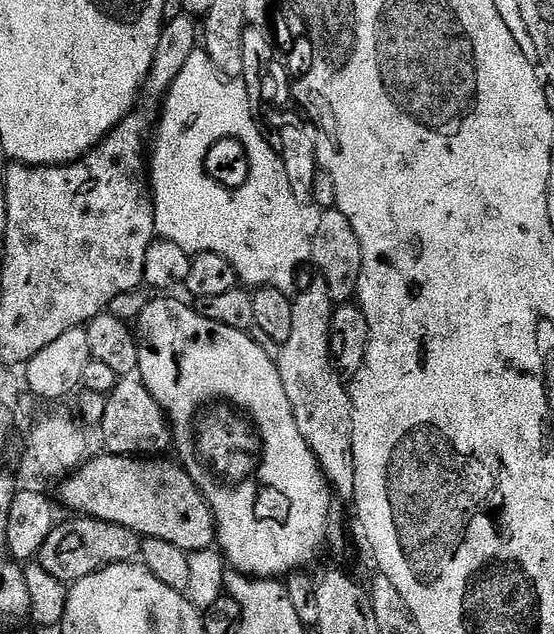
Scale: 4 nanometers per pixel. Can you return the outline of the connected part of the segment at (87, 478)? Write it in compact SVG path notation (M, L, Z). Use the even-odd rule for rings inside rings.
M101 454L83 464L61 484L62 499L82 517L99 519L133 531L139 537L168 541L182 551L195 553L214 547L214 516L202 492L181 466L154 463L150 457Z

